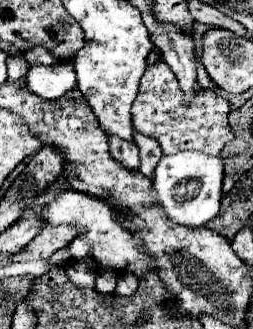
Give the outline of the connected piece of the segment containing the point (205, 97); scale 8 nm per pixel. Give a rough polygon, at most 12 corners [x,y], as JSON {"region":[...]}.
{"region":[[168,64],[148,66],[132,106],[164,154],[220,154],[230,104],[200,90],[190,104]]}

